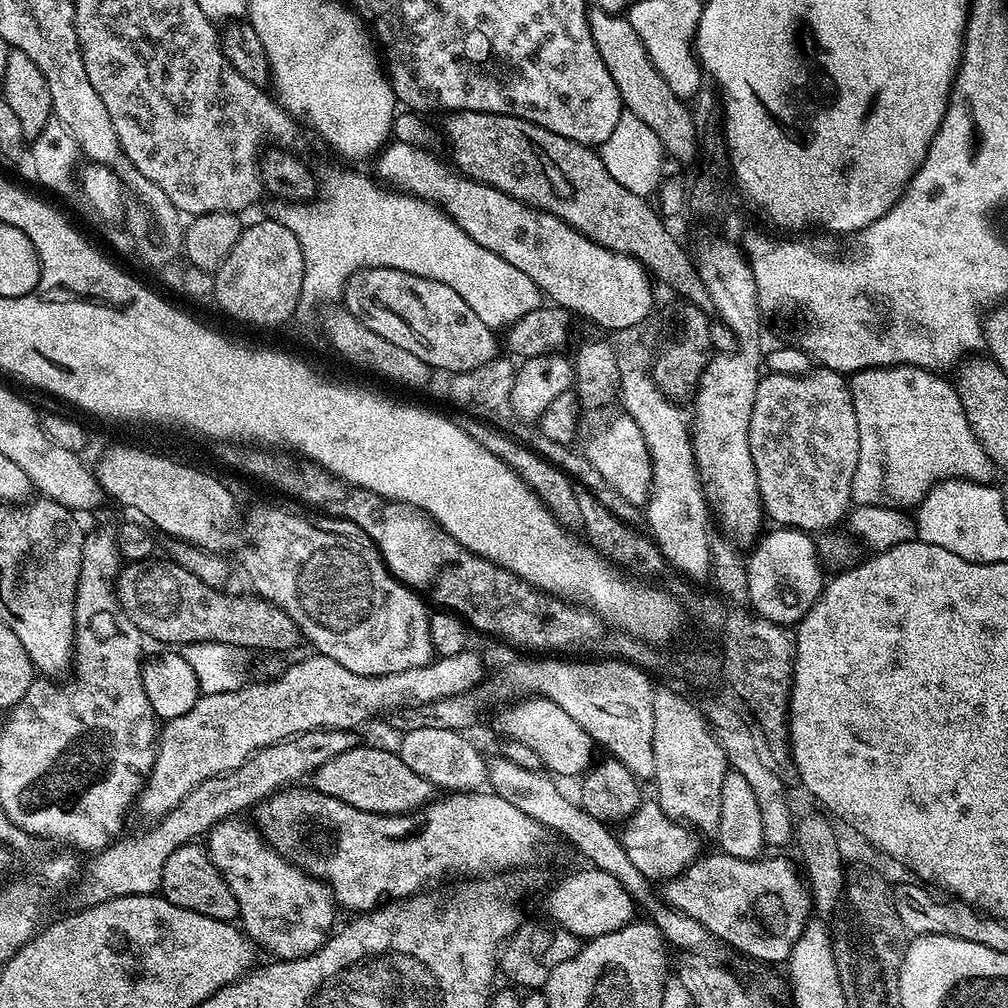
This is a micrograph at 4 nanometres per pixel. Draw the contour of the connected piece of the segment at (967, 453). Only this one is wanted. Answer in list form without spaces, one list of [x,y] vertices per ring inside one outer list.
[[[886,365],[881,368],[864,368],[855,372],[850,378],[852,390],[852,401],[854,402],[855,417],[858,418],[859,430],[859,456],[858,466],[855,468],[854,481],[851,482],[851,496],[855,505],[880,505],[887,508],[899,508],[910,510],[919,507],[926,494],[936,483],[944,479],[963,479],[974,481],[976,484],[992,484],[995,476],[998,476],[998,469],[993,460],[985,452],[985,448],[977,441],[973,434],[969,419],[966,418],[965,407],[962,406],[961,398],[957,394],[955,385],[949,380],[946,381],[939,373],[927,368],[920,368],[914,365]]]

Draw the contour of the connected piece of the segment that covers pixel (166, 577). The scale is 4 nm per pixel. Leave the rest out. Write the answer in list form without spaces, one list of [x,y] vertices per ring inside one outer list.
[[[149,559],[147,562],[132,562],[121,567],[120,575],[114,581],[116,596],[120,600],[120,611],[125,612],[138,626],[138,630],[149,641],[157,640],[162,646],[185,646],[194,643],[229,644],[232,648],[257,648],[260,652],[292,652],[302,644],[300,628],[294,619],[261,596],[227,596],[227,591],[211,588],[190,570],[171,559]]]

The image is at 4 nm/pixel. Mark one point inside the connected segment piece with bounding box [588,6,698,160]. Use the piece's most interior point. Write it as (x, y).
(643, 91)

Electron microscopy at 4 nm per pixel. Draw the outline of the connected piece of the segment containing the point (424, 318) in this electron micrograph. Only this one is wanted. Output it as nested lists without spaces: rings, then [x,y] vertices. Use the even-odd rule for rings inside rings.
[[[364,268],[346,282],[342,304],[362,326],[370,326],[374,334],[382,334],[394,346],[418,354],[433,370],[455,374],[497,359],[497,333],[442,282],[393,268]]]

